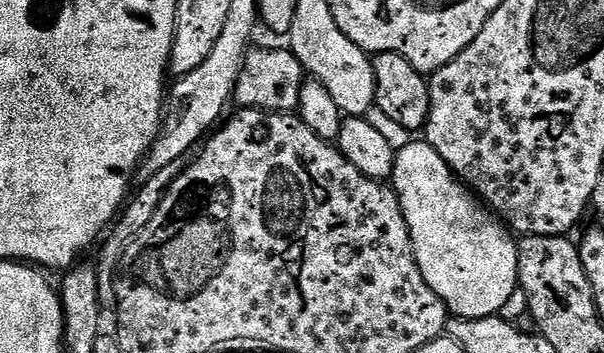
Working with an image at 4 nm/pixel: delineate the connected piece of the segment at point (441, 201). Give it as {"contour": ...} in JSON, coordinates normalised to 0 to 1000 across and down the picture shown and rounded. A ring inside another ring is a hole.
{"contour":[[[685,391],[680,408],[672,408],[657,422],[652,448],[652,496],[649,501],[649,530],[652,547],[659,552],[659,569],[666,586],[666,603],[672,620],[672,637],[679,654],[679,683],[685,700],[685,728],[695,754],[695,776],[702,776],[702,799],[709,799],[709,810],[715,819],[730,850],[738,858],[740,887],[752,901],[801,901],[803,895],[823,895],[833,878],[831,870],[849,844],[851,827],[859,824],[858,813],[858,697],[853,671],[848,666],[846,649],[839,646],[836,632],[780,535],[773,533],[763,510],[753,499],[750,482],[742,470],[742,459],[735,459],[735,448],[728,448],[728,436],[722,436],[722,425],[715,411],[707,408],[704,394]]]}

